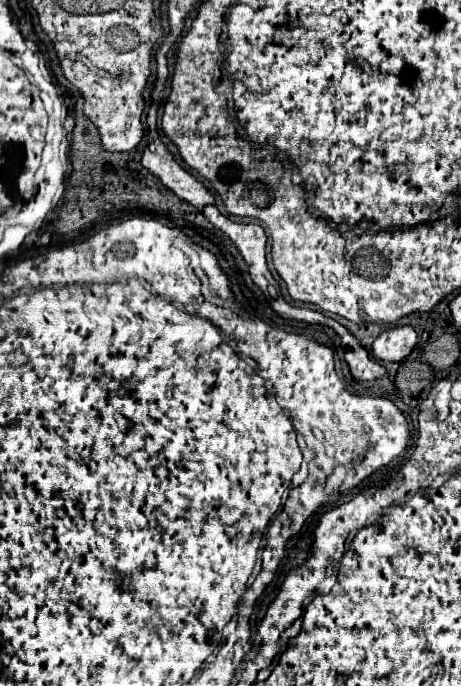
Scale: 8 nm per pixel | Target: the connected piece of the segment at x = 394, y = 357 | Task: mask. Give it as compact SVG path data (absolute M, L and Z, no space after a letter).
M395 326L373 342L373 354L383 362L401 362L411 354L417 340L417 332L411 326Z

